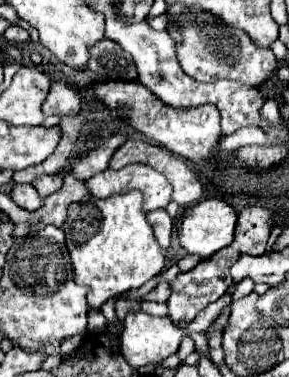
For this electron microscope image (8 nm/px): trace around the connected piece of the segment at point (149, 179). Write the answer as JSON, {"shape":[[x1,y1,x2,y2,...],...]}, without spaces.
{"shape":[[129,164,123,170,103,170,87,180,87,188,93,198,109,198,111,194,125,194,127,190,139,190,143,194,143,210,151,212,165,208,171,200,171,184,163,174,143,164]]}

